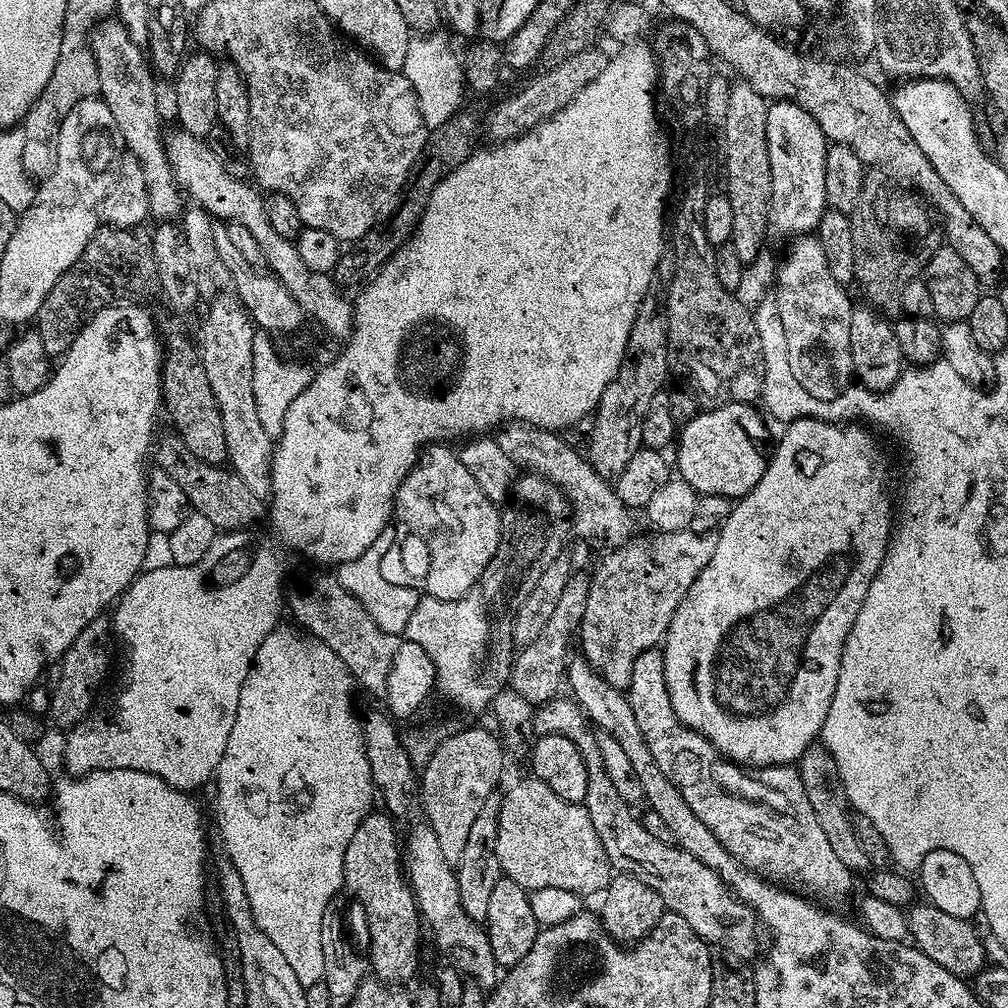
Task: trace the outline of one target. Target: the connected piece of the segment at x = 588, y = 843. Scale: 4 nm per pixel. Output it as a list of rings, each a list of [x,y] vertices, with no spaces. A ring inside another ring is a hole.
[[[535,778],[527,779],[518,781],[508,793],[503,793],[500,802],[496,857],[501,873],[507,879],[518,882],[518,886],[529,890],[542,886],[558,886],[558,890],[570,890],[582,898],[588,898],[591,892],[603,893],[614,875],[614,869],[609,864],[606,850],[598,838],[598,830],[594,830],[594,822],[590,822],[588,811],[583,804],[558,798],[558,794],[554,794],[554,790],[546,786],[546,782]]]

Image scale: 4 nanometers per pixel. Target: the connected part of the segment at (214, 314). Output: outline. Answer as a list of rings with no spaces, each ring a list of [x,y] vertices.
[[[221,294],[211,301],[208,313],[204,316],[204,326],[198,339],[202,366],[206,366],[206,378],[210,381],[210,390],[214,390],[214,399],[218,401],[218,410],[222,410],[222,431],[226,433],[227,463],[231,471],[255,494],[264,498],[272,490],[272,450],[274,437],[269,434],[258,419],[258,406],[254,402],[254,323],[243,305],[228,294]]]

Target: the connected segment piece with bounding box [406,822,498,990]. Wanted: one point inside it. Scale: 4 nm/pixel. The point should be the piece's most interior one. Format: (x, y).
(466, 945)

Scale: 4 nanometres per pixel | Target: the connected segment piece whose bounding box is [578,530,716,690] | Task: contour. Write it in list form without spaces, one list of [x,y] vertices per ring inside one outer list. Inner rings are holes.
[[[682,532],[651,533],[653,536],[633,538],[627,544],[622,544],[611,549],[612,552],[596,568],[596,573],[591,573],[586,598],[586,614],[580,623],[578,633],[578,648],[582,651],[583,659],[588,661],[593,670],[610,686],[621,690],[627,689],[634,674],[634,662],[638,662],[638,654],[657,647],[668,632],[670,622],[674,618],[674,610],[686,598],[686,590],[694,586],[694,578],[702,574],[706,562],[714,558],[716,549],[716,532]]]

